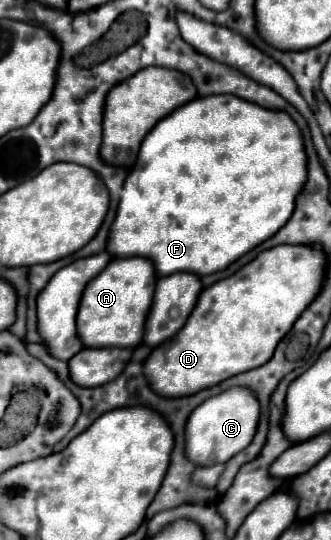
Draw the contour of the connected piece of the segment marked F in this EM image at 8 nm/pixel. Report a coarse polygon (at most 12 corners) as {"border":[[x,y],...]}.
{"border":[[196,98],[144,138],[106,250],[226,270],[308,180],[286,112]]}

